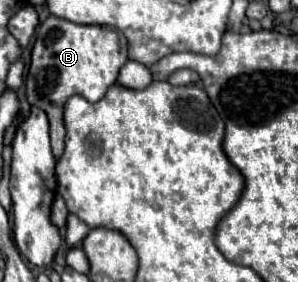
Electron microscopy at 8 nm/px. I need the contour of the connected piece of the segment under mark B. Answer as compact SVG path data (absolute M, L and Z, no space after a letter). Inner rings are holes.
M49 16L39 24L31 52L31 66L27 72L27 98L33 106L43 108L49 116L51 146L57 160L63 154L65 130L61 106L65 100L73 94L81 94L89 102L101 100L107 88L117 82L119 70L127 60L127 40L115 30L107 30L103 26L81 26L57 16Z

